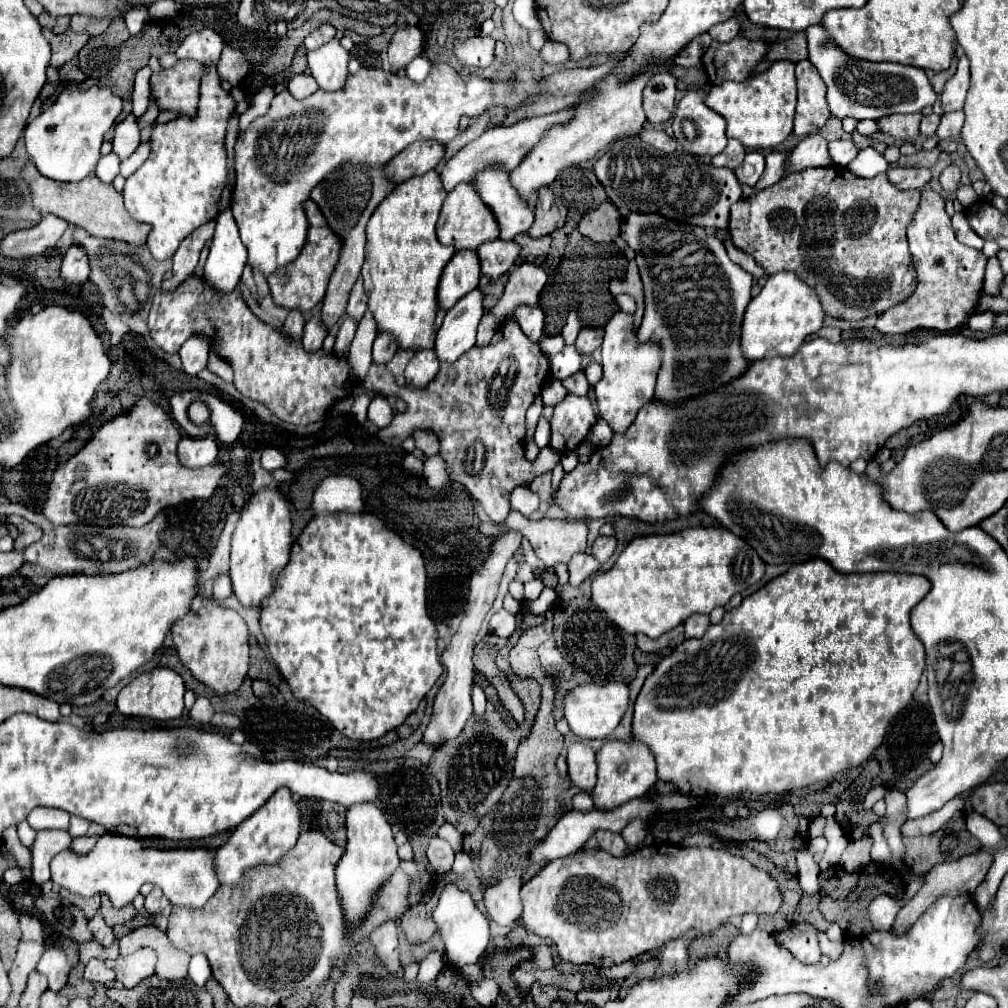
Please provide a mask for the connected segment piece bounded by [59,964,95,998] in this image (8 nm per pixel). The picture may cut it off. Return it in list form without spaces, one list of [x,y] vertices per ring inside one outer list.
[[[77,964],[71,974],[69,974],[69,982],[67,986],[59,992],[61,996],[67,996],[67,998],[93,998],[95,996],[95,990],[93,990],[93,984],[87,982],[83,978],[83,964]]]

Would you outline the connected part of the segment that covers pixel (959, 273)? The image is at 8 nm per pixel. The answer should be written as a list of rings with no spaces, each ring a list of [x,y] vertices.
[[[921,192],[919,206],[907,226],[907,240],[917,274],[917,286],[907,300],[883,312],[875,328],[883,334],[907,334],[915,328],[951,332],[959,324],[965,324],[975,314],[975,306],[983,292],[985,254],[957,242],[951,218],[945,212],[945,202],[937,192]]]

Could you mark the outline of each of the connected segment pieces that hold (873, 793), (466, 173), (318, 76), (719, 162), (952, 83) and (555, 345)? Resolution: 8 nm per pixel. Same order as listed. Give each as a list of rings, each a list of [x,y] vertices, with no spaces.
[[[877,786],[869,790],[862,801],[864,808],[866,810],[872,809],[876,802],[885,798],[886,792],[887,789],[883,786]]]
[[[563,108],[559,112],[553,114],[545,114],[545,116],[531,116],[525,118],[509,128],[491,128],[485,134],[481,134],[477,140],[473,140],[471,144],[467,144],[463,150],[459,150],[443,168],[441,172],[441,180],[443,180],[443,188],[449,192],[451,188],[455,188],[461,182],[471,180],[471,176],[475,174],[475,168],[483,168],[483,164],[503,164],[505,168],[513,170],[515,164],[521,164],[521,160],[533,150],[533,146],[557,124],[567,124],[571,120],[575,112],[571,112],[571,108]]]
[[[337,38],[325,42],[317,50],[309,50],[307,60],[319,88],[325,92],[337,92],[343,88],[349,74],[349,52],[339,44]]]
[[[729,140],[729,144],[725,146],[725,150],[721,154],[717,154],[711,162],[715,166],[727,166],[727,168],[735,170],[743,162],[745,154],[747,152],[745,152],[745,148],[743,148],[743,144],[739,140]]]
[[[959,50],[959,64],[955,76],[945,84],[945,90],[941,94],[941,104],[943,112],[955,112],[961,110],[965,104],[965,96],[969,90],[969,60],[967,56]]]
[[[544,333],[539,345],[543,354],[549,357],[547,358],[548,360],[551,360],[551,358],[553,358],[565,347],[565,342],[561,335],[550,336]]]

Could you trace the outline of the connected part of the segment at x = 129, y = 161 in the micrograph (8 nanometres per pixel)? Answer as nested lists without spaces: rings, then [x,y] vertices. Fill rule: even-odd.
[[[145,140],[139,144],[139,148],[121,162],[121,176],[123,178],[129,178],[147,158],[149,158],[149,152],[151,152],[151,140]]]

